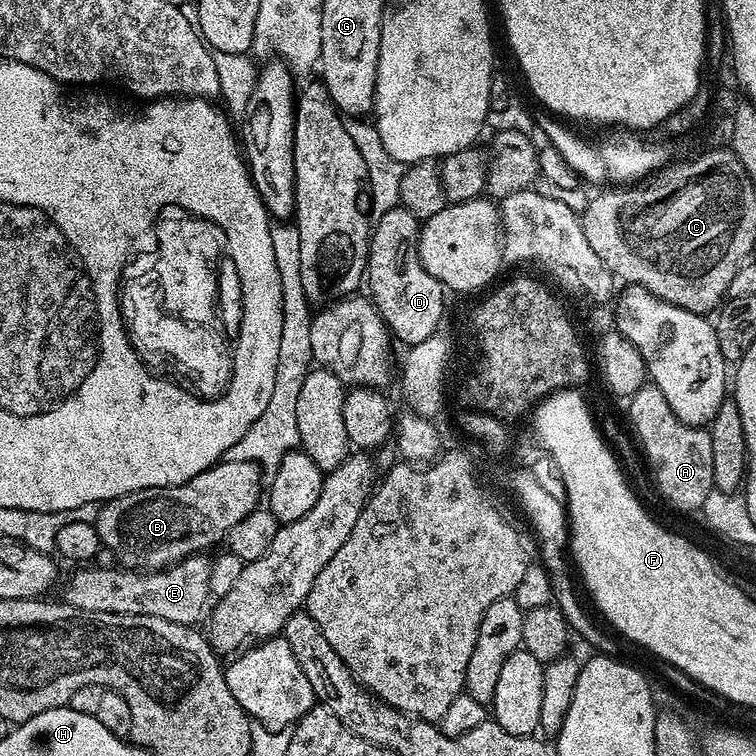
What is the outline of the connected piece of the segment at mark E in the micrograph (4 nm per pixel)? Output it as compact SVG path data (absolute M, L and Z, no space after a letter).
M204 554L188 556L181 564L172 564L157 572L125 570L120 566L99 566L89 572L76 572L64 588L63 599L83 612L153 616L166 618L166 622L195 625L196 619L205 615L210 604L208 591L212 588L212 564L208 558Z

